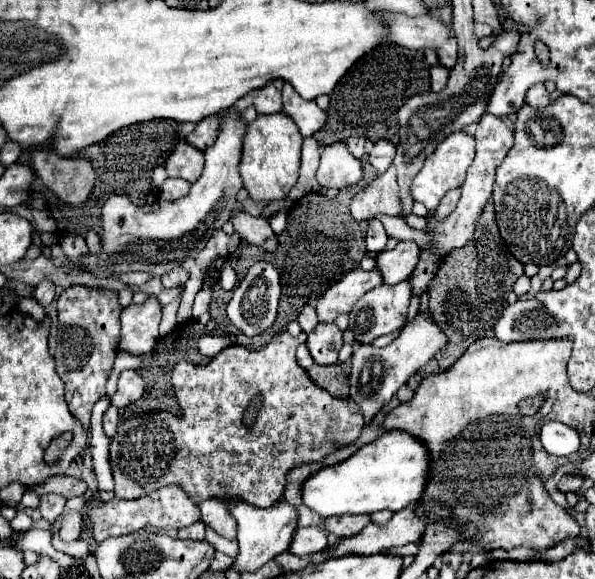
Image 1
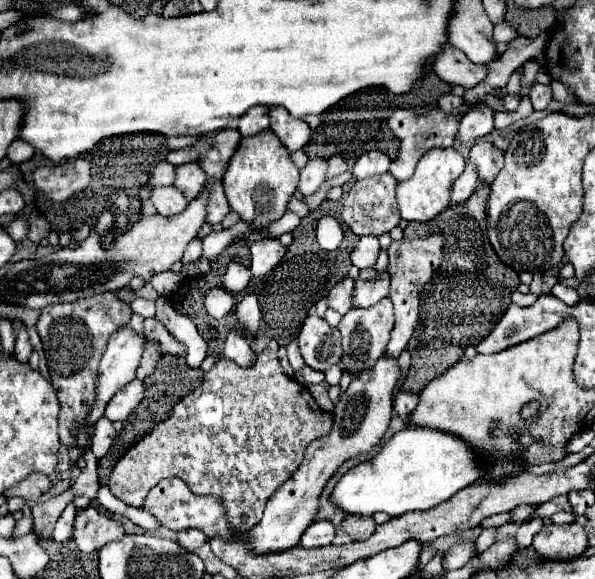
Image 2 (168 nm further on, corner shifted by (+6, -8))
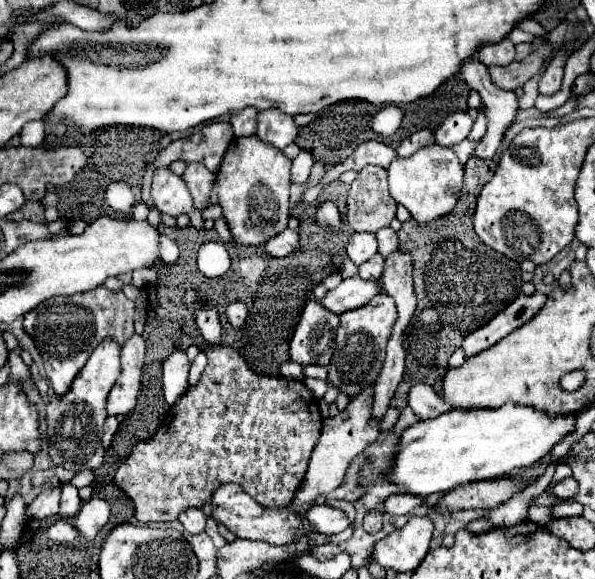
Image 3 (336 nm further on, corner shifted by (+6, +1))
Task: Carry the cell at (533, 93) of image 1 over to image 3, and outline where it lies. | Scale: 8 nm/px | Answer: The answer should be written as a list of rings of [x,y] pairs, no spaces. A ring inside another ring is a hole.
[[[565,49],[557,51],[557,55],[551,59],[551,63],[547,65],[547,69],[543,71],[541,81],[539,81],[539,93],[541,95],[553,95],[553,93],[557,93],[561,89],[565,59],[567,59]]]

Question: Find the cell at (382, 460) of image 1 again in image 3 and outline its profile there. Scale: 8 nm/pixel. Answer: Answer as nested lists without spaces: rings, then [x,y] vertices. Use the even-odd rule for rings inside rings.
[[[505,403],[495,409],[453,409],[435,419],[419,421],[403,433],[399,441],[399,455],[395,457],[395,467],[389,473],[389,479],[405,487],[413,495],[427,497],[437,491],[447,491],[465,483],[511,475],[519,469],[535,465],[545,455],[549,455],[549,451],[561,439],[565,439],[575,431],[575,419],[577,419],[575,415],[551,417],[549,413],[543,413],[531,405],[517,405],[517,403]]]

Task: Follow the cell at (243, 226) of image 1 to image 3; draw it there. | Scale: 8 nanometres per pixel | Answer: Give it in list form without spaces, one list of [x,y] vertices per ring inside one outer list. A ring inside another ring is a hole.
[[[285,229],[277,237],[273,237],[273,241],[265,243],[265,249],[273,257],[287,257],[287,255],[291,255],[299,249],[299,233],[291,231],[291,229]]]

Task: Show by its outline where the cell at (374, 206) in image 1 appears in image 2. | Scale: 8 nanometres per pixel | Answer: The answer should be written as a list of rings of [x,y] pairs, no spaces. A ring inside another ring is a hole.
[[[389,172],[373,176],[373,178],[357,180],[353,184],[353,188],[349,190],[349,194],[343,198],[343,208],[341,208],[343,222],[357,236],[365,236],[365,234],[381,236],[383,232],[389,232],[391,228],[395,228],[401,222],[401,214],[399,214],[399,208],[395,202],[395,184],[397,182]]]

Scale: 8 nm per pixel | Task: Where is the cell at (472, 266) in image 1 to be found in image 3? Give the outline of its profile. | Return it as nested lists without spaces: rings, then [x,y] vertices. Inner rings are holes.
[[[469,157],[465,163],[465,185],[461,191],[461,197],[453,209],[451,215],[441,217],[431,223],[417,223],[413,219],[405,221],[399,231],[399,251],[409,253],[413,257],[413,283],[415,283],[415,297],[417,297],[417,309],[413,313],[411,325],[409,325],[409,337],[403,333],[403,349],[405,349],[405,375],[401,385],[395,391],[395,397],[391,401],[393,407],[405,409],[407,407],[407,393],[413,385],[425,383],[431,385],[435,391],[441,389],[441,379],[447,373],[447,359],[453,351],[461,347],[463,337],[473,333],[475,329],[487,325],[499,311],[503,311],[509,303],[515,301],[515,297],[521,291],[521,269],[517,261],[507,259],[505,255],[489,249],[475,233],[471,225],[471,217],[475,213],[477,197],[487,181],[491,181],[495,173],[495,163],[491,159],[479,159]]]

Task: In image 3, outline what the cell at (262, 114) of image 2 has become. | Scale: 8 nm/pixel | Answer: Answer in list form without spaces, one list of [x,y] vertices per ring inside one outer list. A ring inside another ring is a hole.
[[[243,109],[241,113],[235,113],[231,117],[231,127],[235,137],[251,137],[257,131],[257,111],[255,109]]]

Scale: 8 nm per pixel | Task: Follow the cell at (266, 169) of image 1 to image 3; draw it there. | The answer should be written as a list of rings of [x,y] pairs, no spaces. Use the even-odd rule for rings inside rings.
[[[257,137],[233,139],[217,171],[217,203],[229,225],[231,237],[239,245],[263,245],[287,227],[291,159],[279,149],[257,141]]]

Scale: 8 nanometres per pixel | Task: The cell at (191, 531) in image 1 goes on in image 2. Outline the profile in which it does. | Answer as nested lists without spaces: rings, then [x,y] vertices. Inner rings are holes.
[[[189,528],[189,530],[181,530],[181,532],[177,532],[177,542],[179,542],[181,548],[193,552],[193,550],[197,550],[201,544],[207,542],[207,536],[201,534],[201,530]]]

